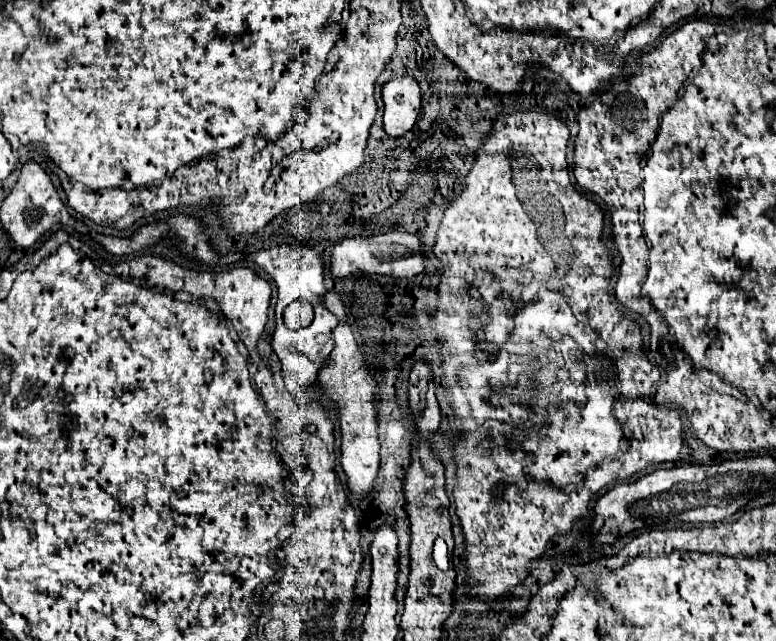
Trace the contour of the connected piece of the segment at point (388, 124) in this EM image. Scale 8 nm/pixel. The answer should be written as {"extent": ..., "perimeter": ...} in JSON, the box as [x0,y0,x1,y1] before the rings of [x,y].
{"extent":[382,77,420,137],"perimeter":[[[412,77],[390,79],[382,87],[384,131],[390,137],[402,137],[412,129],[420,115],[420,87]]]}

